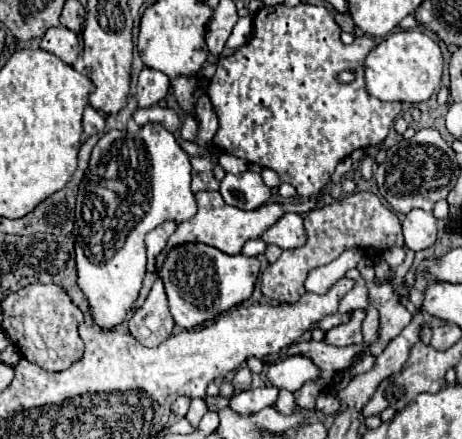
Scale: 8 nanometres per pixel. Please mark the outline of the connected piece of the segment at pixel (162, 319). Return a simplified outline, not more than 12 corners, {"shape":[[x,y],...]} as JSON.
{"shape":[[157,276],[145,304],[129,320],[143,346],[159,346],[173,324],[165,286]]}

